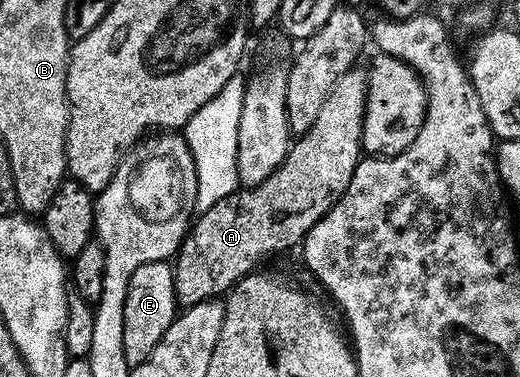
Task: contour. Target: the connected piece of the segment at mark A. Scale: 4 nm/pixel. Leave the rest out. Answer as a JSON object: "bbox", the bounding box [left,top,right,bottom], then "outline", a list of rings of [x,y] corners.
{"bbox":[172,66,368,309],"outline":[[[354,66],[349,68],[345,74],[332,86],[331,92],[323,102],[323,108],[319,111],[319,116],[315,119],[314,125],[311,126],[305,135],[298,135],[292,141],[291,147],[285,156],[285,160],[278,166],[277,169],[263,182],[253,187],[238,187],[237,191],[227,194],[227,198],[219,198],[219,202],[215,202],[215,206],[204,209],[200,213],[201,217],[194,219],[190,223],[188,231],[185,233],[185,239],[181,241],[180,248],[175,253],[175,261],[172,265],[173,270],[173,285],[175,286],[175,294],[177,295],[178,305],[182,309],[195,306],[196,303],[201,303],[204,300],[212,300],[214,298],[221,298],[228,293],[229,289],[242,280],[243,277],[249,275],[258,267],[260,260],[267,256],[273,256],[276,252],[285,252],[288,248],[293,248],[304,241],[307,233],[313,229],[315,222],[319,222],[331,210],[331,206],[335,206],[335,202],[339,202],[339,198],[347,190],[347,186],[351,182],[351,174],[355,174],[355,166],[358,160],[362,159],[363,149],[361,146],[361,123],[363,122],[363,114],[365,113],[365,95],[367,94],[367,78],[368,71],[364,67]]]}

